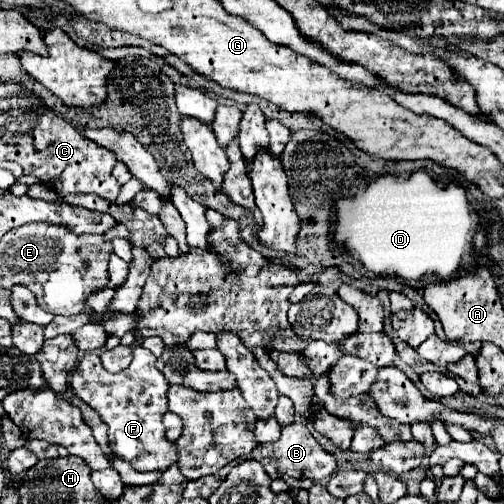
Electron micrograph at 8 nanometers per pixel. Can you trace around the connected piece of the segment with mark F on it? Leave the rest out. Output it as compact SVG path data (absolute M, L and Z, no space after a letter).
M133 347L133 361L121 373L109 373L101 365L97 353L85 353L83 361L71 375L73 393L89 403L109 427L109 447L123 461L139 471L167 471L177 463L177 445L167 441L163 429L163 415L167 411L165 377L155 367L155 355L143 347Z

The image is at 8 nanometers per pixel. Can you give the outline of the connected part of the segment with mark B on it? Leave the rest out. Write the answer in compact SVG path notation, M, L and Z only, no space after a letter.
M293 423L283 427L279 441L273 443L273 455L271 453L267 453L267 457L261 455L261 461L267 469L267 475L271 475L271 479L291 475L291 477L311 477L313 481L323 481L329 479L337 469L335 457L315 441L315 437L309 433L305 423Z

